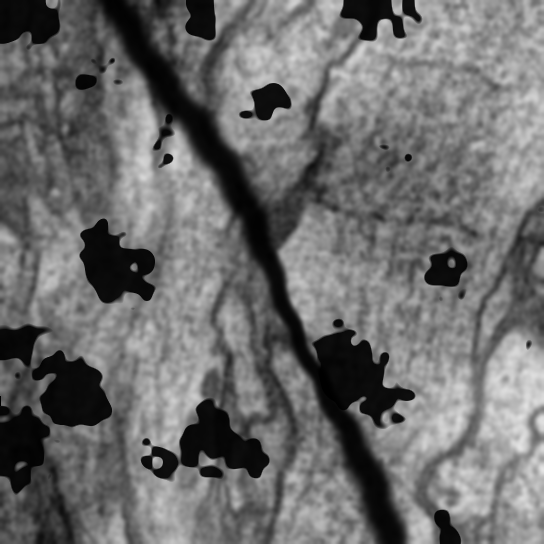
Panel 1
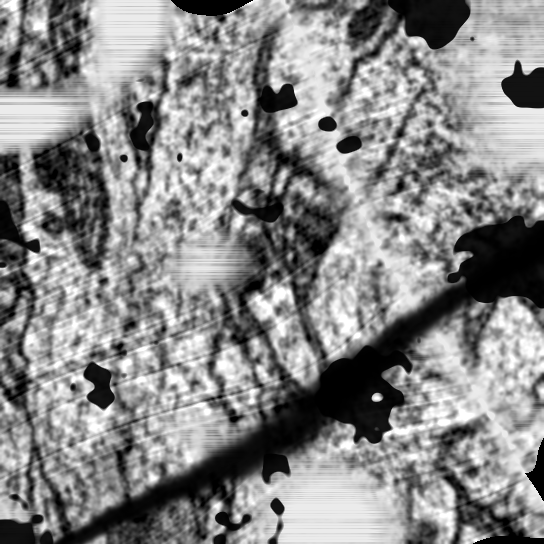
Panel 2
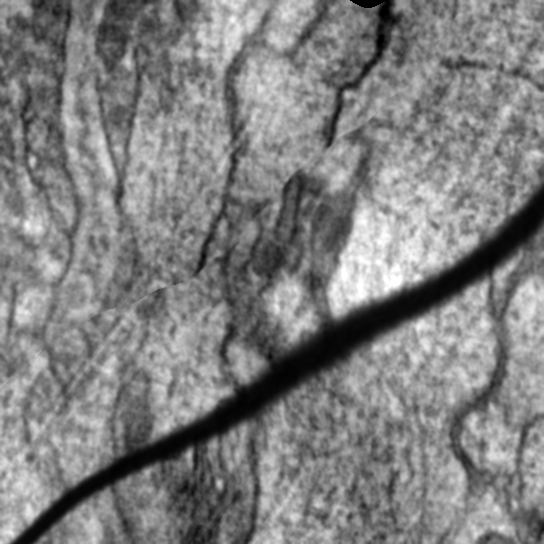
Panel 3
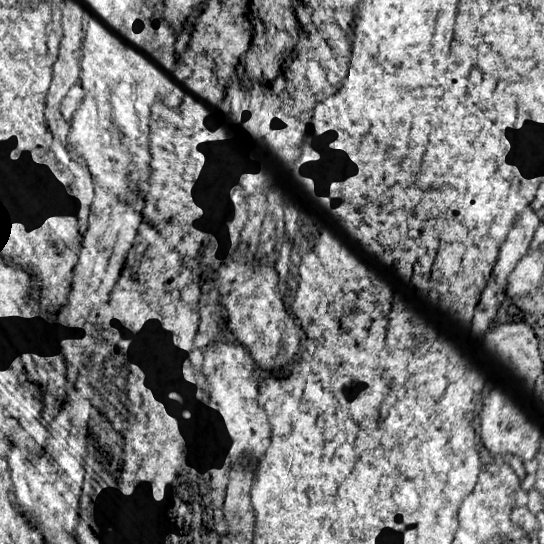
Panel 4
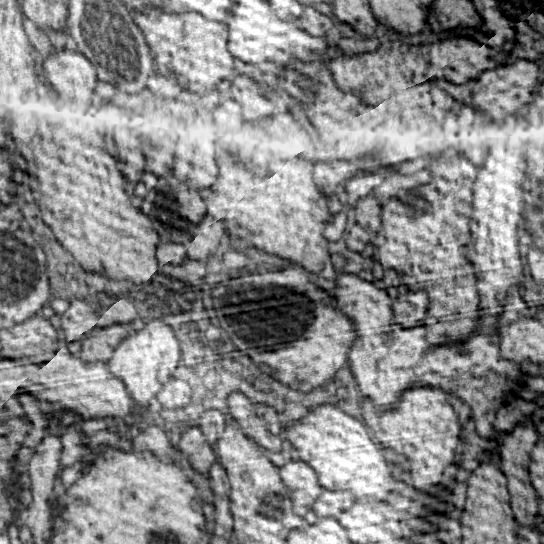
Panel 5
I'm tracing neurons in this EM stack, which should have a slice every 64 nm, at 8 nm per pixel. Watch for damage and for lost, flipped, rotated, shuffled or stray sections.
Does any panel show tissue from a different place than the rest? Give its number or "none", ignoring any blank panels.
5

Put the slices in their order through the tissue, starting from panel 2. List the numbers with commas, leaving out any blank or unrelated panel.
2, 1, 3, 4

